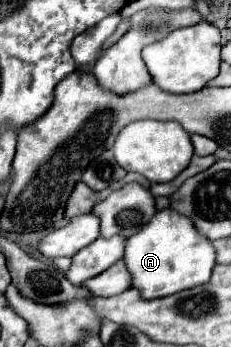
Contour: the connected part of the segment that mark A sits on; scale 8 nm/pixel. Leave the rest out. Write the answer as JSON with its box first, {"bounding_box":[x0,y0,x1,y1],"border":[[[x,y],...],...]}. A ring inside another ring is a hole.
{"bounding_box":[125,209,215,299],"border":[[[163,209],[157,211],[141,231],[127,239],[125,265],[131,275],[131,287],[145,299],[157,299],[207,283],[215,267],[215,249],[209,239],[197,233],[187,217],[173,209]]]}

